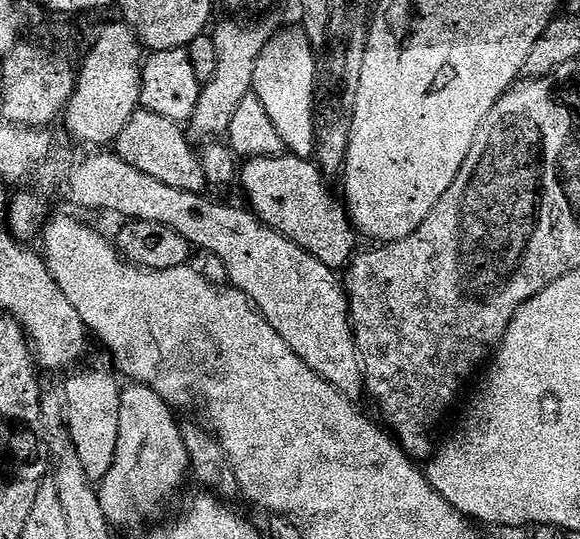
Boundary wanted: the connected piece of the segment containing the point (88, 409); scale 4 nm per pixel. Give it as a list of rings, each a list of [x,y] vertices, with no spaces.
[[[104,366],[81,369],[67,376],[71,377],[66,381],[66,425],[70,428],[70,441],[74,444],[73,456],[80,459],[84,475],[92,483],[101,483],[108,471],[112,471],[116,439],[122,437],[122,395],[119,378],[113,372],[110,374]]]

